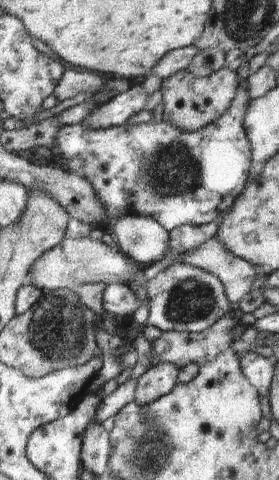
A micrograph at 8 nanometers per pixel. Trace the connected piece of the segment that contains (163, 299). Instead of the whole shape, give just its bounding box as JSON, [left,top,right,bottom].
[145,262,234,333]

